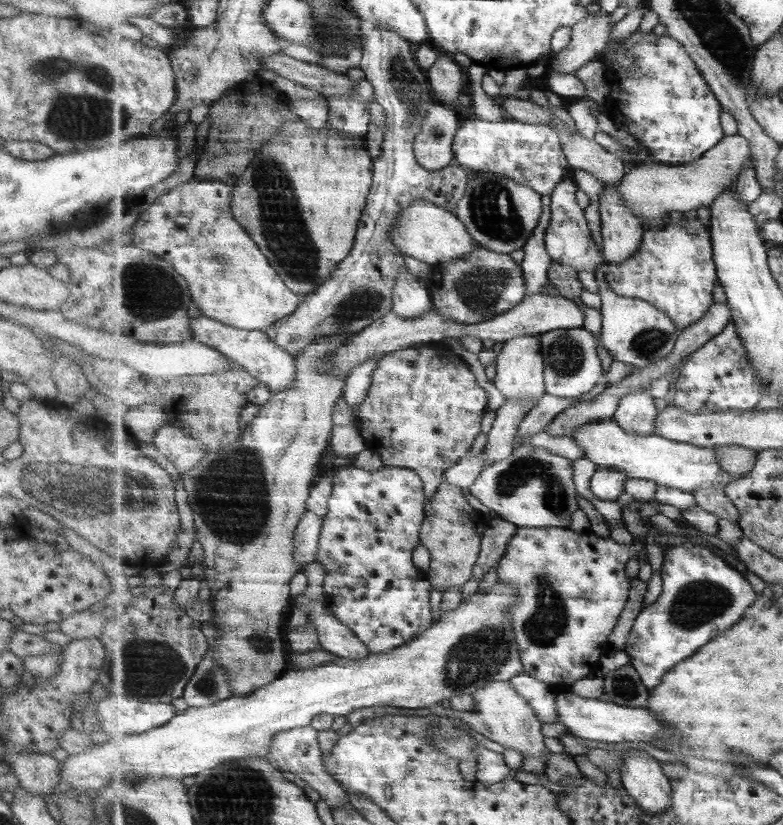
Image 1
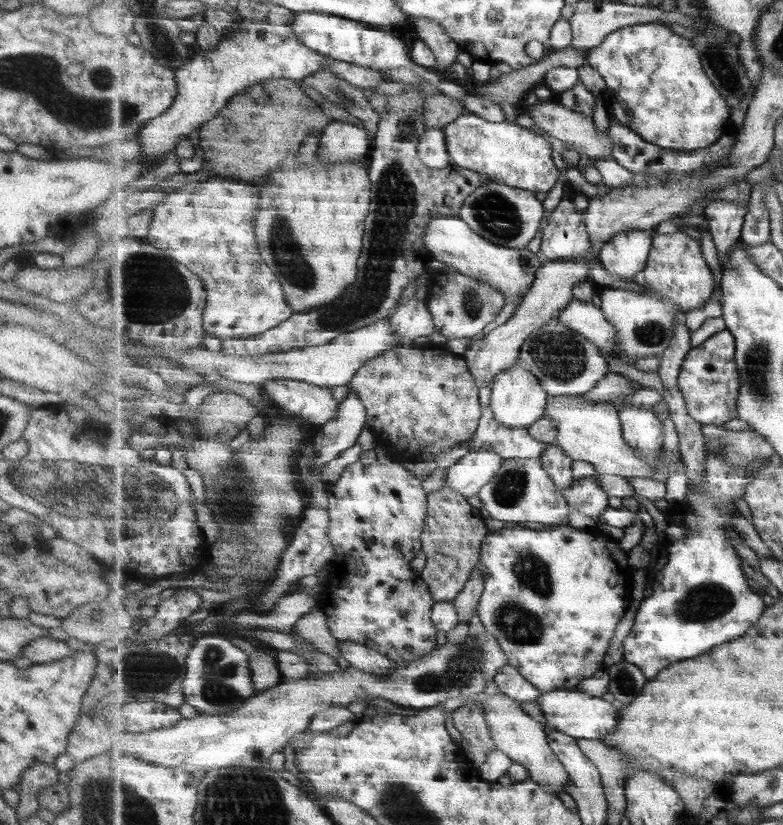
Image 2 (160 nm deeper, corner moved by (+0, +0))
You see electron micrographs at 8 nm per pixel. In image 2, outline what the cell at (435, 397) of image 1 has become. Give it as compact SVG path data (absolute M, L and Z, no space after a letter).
M399 345L398 347L386 350L383 354L376 356L373 360L367 362L356 370L356 373L350 378L349 388L352 388L367 407L368 424L373 436L377 439L378 445L382 445L395 462L417 461L418 463L435 462L434 458L439 454L445 454L451 449L465 445L465 442L476 433L480 418L482 417L481 402L479 402L479 386L476 385L476 378L468 367L468 362L463 356L457 355L452 351L438 350L435 348L422 349L418 346Z

